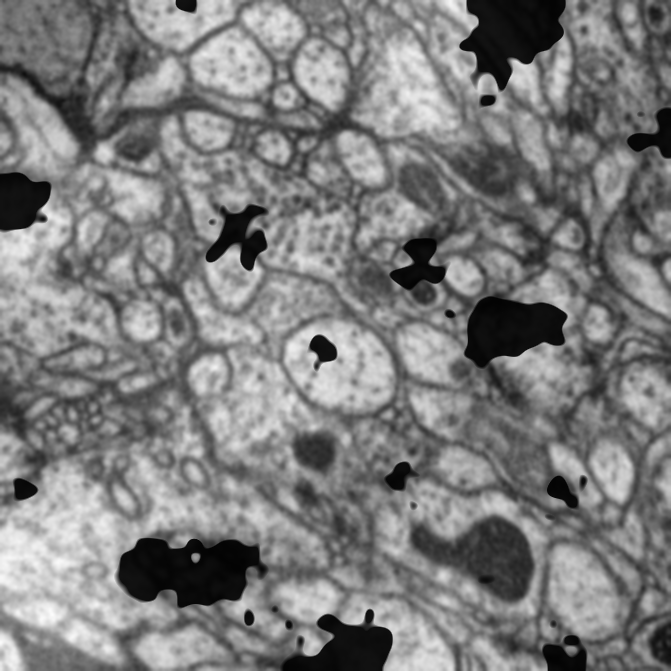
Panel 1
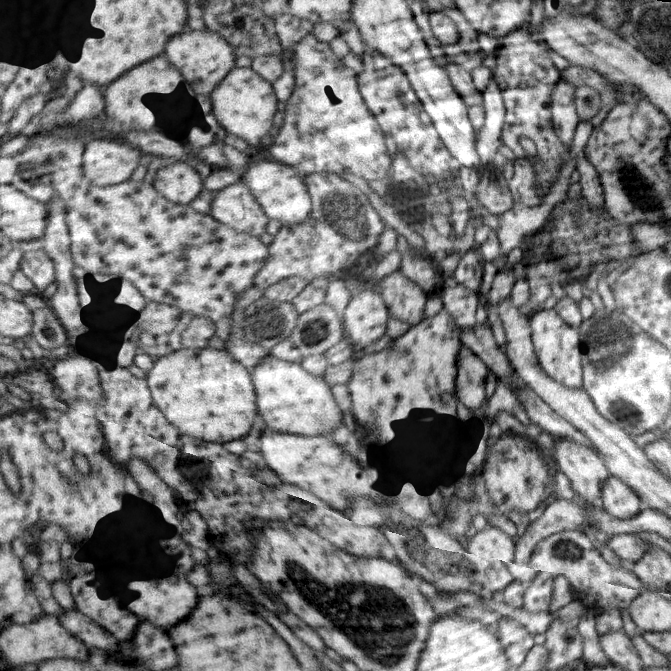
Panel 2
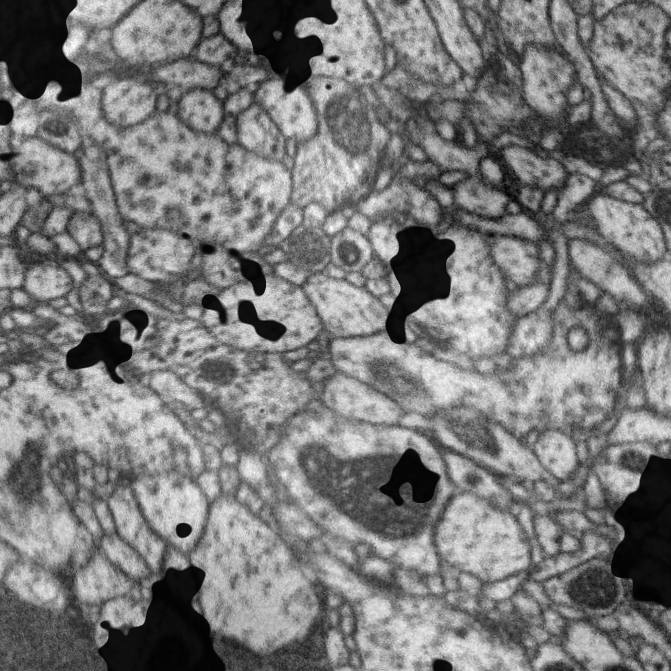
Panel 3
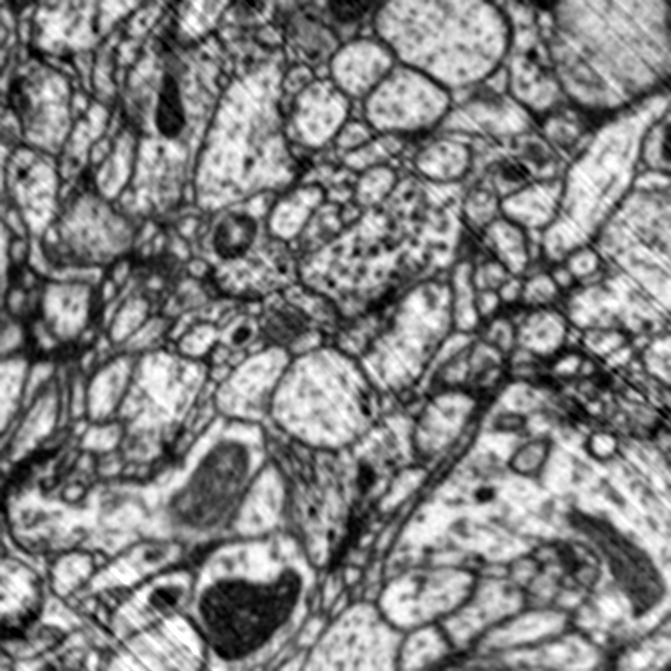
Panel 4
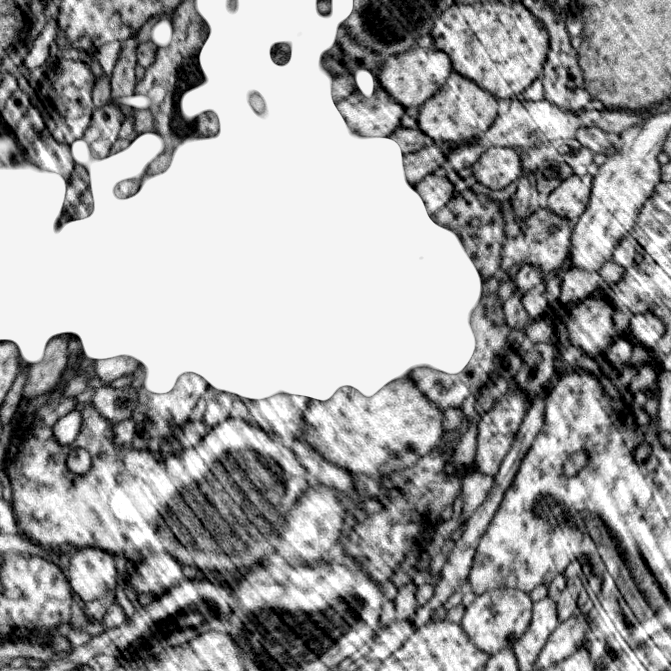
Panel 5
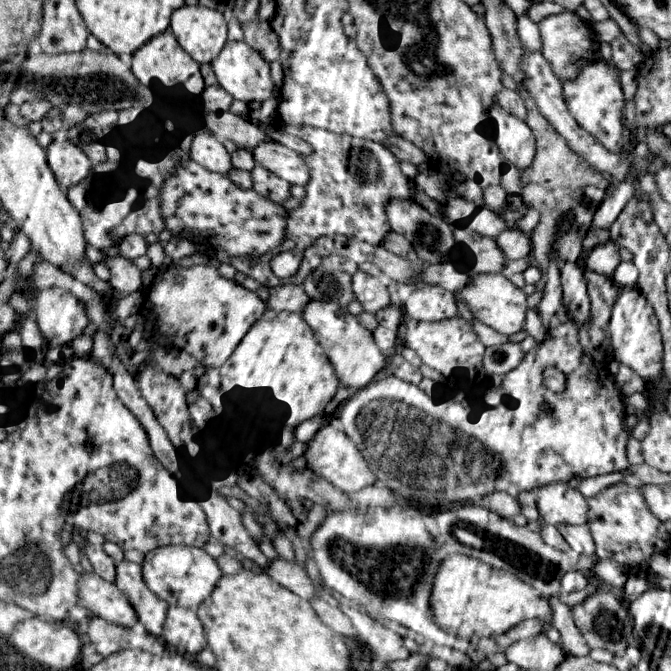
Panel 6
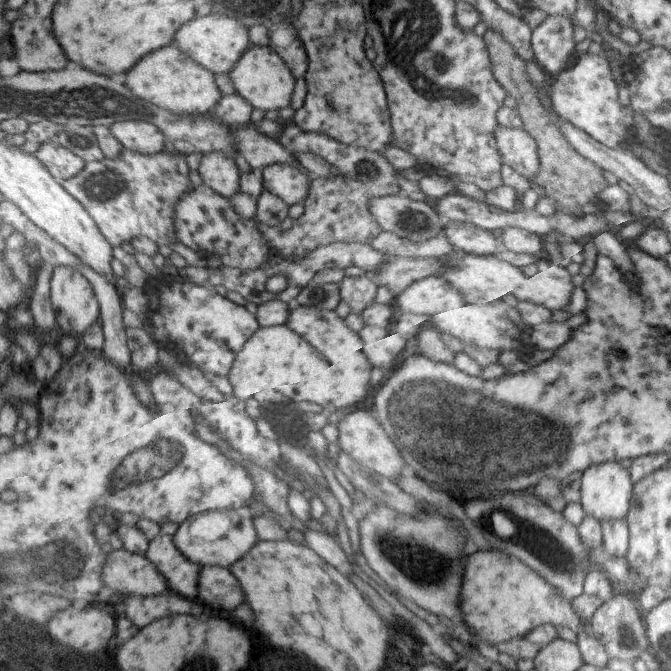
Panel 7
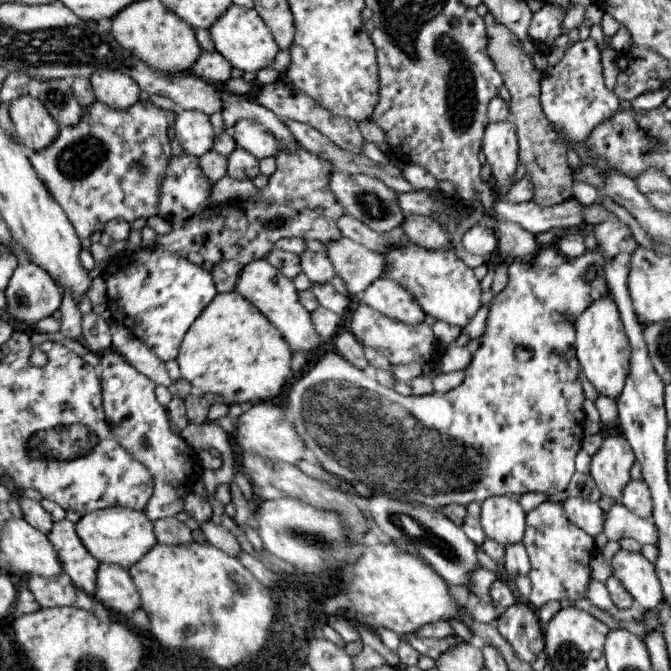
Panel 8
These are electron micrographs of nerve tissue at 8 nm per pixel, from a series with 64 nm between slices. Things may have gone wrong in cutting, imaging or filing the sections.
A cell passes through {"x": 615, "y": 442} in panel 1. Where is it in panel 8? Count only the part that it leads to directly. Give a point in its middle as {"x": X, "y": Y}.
{"x": 503, "y": 520}

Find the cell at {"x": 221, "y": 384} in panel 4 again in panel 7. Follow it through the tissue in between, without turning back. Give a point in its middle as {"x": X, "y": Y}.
{"x": 330, "y": 335}

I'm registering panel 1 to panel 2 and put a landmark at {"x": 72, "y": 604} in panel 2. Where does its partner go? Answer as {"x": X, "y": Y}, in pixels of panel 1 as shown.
{"x": 213, "y": 610}

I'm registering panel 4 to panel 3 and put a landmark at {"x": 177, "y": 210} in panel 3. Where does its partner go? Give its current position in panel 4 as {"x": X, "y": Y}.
{"x": 407, "y": 261}

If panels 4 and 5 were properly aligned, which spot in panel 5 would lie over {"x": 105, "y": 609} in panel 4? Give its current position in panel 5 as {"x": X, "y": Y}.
{"x": 132, "y": 618}

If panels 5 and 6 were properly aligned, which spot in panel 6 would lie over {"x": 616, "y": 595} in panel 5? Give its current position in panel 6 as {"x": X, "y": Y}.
{"x": 54, "y": 565}

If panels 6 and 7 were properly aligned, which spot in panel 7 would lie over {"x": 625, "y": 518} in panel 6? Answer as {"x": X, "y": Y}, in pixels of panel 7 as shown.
{"x": 666, "y": 507}

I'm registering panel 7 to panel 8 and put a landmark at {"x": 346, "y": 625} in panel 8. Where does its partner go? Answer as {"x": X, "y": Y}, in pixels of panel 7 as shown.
{"x": 450, "y": 649}

